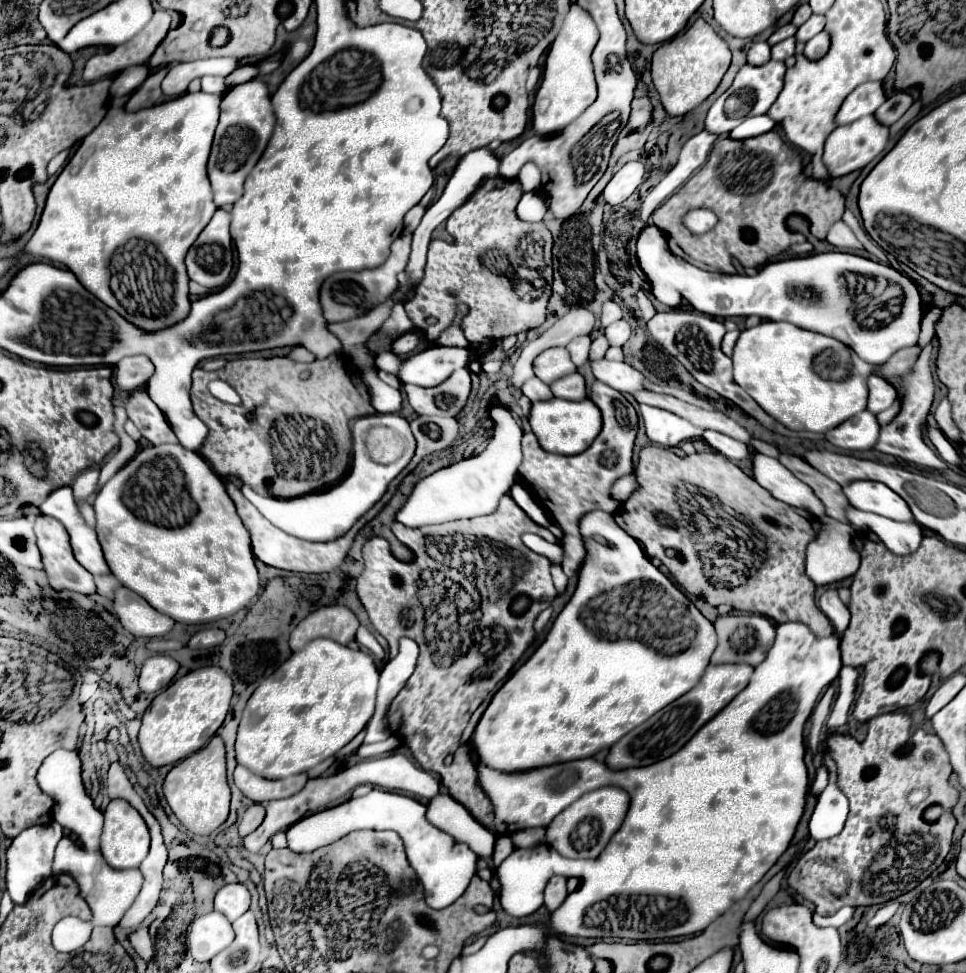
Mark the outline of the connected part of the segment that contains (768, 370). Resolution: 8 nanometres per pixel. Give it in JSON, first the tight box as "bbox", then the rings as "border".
{"bbox":[734,321,874,433],"border":[[[762,321],[752,329],[744,329],[734,347],[734,381],[748,391],[748,395],[778,423],[792,431],[812,431],[826,433],[838,427],[842,421],[858,415],[866,409],[868,387],[866,379],[874,371],[872,365],[866,365],[850,347],[844,343],[798,329],[790,323]]]}

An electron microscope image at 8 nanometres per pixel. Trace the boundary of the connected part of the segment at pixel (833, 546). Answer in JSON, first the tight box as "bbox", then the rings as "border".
{"bbox":[806,517,860,585],"border":[[[824,517],[818,537],[808,545],[808,551],[806,551],[808,577],[816,585],[828,585],[828,583],[852,577],[858,571],[858,565],[860,565],[860,555],[852,543],[852,527],[848,523],[832,519],[832,517]]]}

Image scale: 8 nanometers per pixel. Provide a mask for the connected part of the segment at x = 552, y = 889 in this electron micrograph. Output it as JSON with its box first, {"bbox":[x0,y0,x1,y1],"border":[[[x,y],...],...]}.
{"bbox":[544,877,568,911],"border":[[[552,877],[546,885],[544,891],[544,905],[548,907],[548,911],[556,911],[568,897],[568,889],[566,889],[566,877]]]}

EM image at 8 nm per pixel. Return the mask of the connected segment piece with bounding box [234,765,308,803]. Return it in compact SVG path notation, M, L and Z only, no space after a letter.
M238 765L234 769L234 783L236 783L236 787L248 799L252 799L256 803L268 803L272 799L290 797L290 795L298 793L306 785L306 781L308 781L308 775L306 773L292 775L292 777L280 779L280 781L270 781L270 779L264 779L264 777L254 775L252 771L248 771L242 765Z

